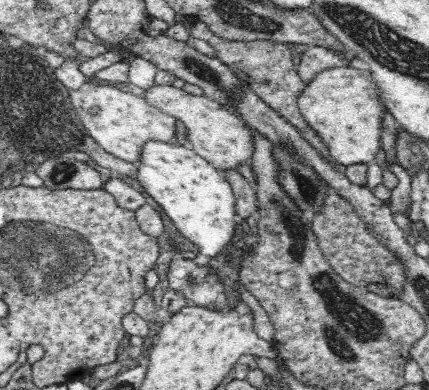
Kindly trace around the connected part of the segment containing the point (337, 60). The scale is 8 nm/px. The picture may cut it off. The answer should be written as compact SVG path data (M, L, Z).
M310 46L309 49L302 53L296 70L300 79L307 85L314 80L317 72L335 66L348 67L349 62L347 62L347 58L337 54L337 52L332 52L331 49Z

